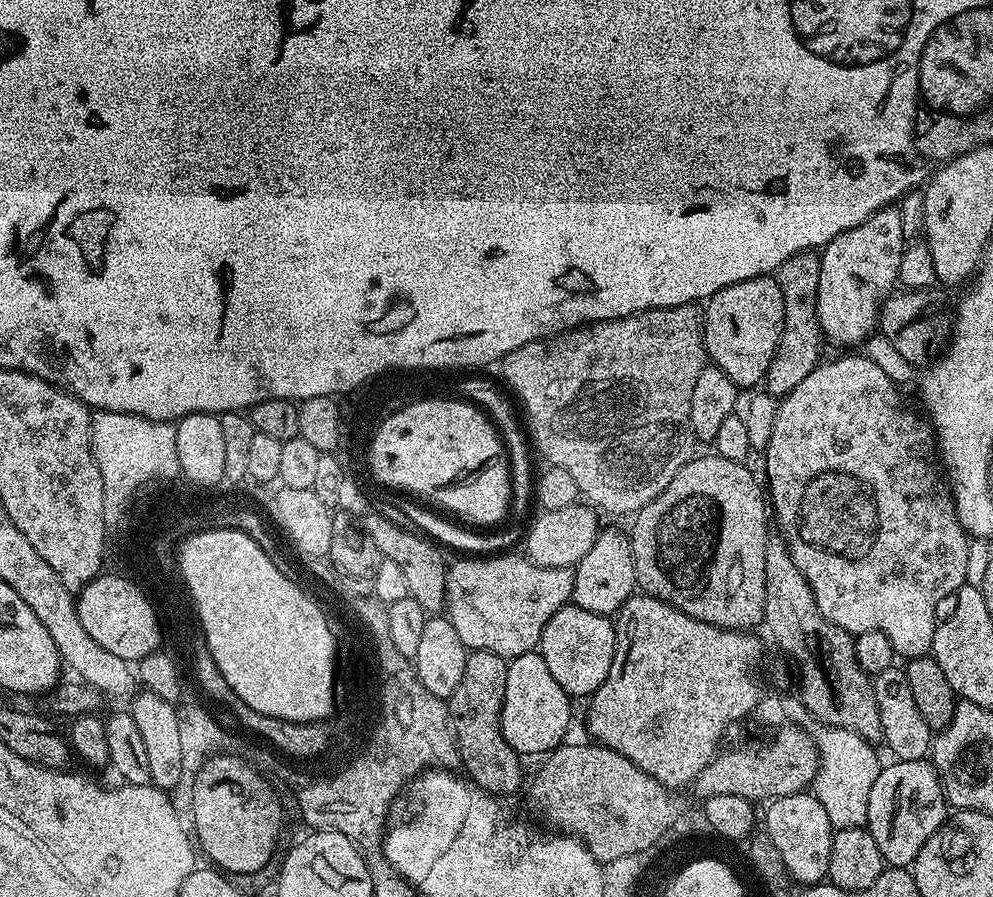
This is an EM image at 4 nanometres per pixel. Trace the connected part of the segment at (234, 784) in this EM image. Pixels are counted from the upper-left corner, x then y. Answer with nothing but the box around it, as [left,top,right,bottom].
[193,754,282,876]

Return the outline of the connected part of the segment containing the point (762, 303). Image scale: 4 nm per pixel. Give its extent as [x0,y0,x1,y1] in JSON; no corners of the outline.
[704,275,784,389]

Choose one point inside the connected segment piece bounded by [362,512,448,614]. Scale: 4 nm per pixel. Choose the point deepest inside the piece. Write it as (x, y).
(423, 566)

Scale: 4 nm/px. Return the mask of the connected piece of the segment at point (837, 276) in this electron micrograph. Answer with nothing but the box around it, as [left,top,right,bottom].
[818,207,906,345]

